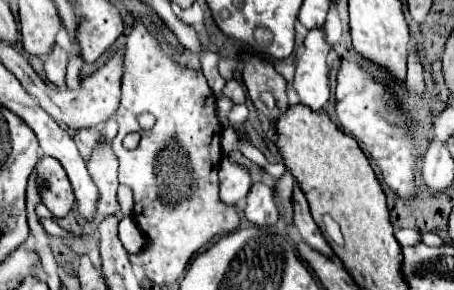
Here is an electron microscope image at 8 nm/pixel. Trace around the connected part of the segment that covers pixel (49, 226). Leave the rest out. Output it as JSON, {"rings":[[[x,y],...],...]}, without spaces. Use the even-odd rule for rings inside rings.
{"rings":[[[40,217],[40,225],[44,227],[44,231],[48,235],[54,235],[54,237],[68,237],[68,233],[64,229],[60,229],[52,219],[46,219],[46,217]]]}

